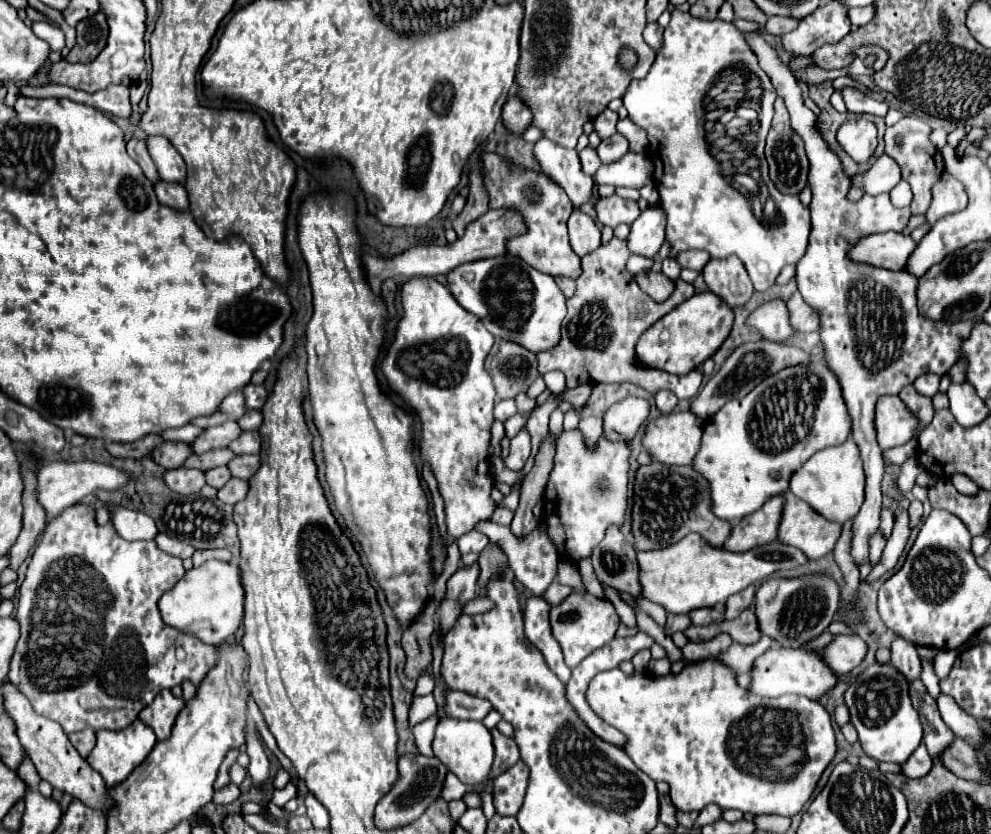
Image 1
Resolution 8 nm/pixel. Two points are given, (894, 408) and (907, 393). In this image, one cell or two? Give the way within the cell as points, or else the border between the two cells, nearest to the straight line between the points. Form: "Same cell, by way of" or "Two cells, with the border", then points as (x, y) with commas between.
Two cells, with the border (899, 395), (902, 402), (905, 403), (905, 406), (908, 409), (910, 409), (910, 411), (918, 418), (919, 423), (916, 427), (914, 438)

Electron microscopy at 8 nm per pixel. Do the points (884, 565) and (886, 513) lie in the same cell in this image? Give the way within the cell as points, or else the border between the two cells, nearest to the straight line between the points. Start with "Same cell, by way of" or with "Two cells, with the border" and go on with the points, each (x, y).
Two cells, with the border (887, 539), (891, 537), (896, 513)

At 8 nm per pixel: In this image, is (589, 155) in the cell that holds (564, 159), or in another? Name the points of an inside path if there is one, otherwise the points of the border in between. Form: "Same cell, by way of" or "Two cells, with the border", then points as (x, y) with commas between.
Two cells, with the border (578, 153), (583, 172), (586, 175), (594, 177)

